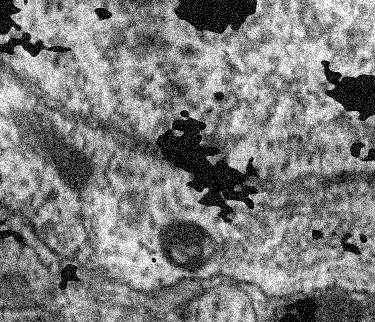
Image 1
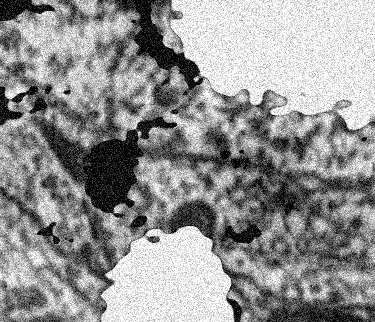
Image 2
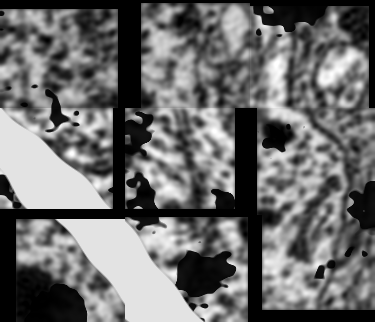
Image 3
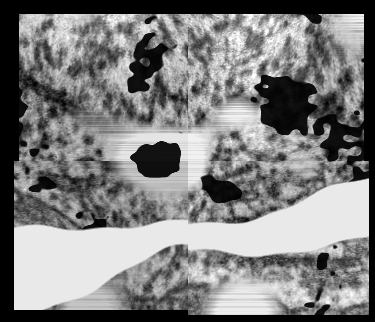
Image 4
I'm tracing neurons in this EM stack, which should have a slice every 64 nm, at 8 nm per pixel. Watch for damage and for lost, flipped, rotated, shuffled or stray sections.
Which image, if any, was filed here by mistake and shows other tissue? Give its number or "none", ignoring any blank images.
none

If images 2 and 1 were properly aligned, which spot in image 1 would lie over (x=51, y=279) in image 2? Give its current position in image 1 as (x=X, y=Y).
(x=41, y=270)

